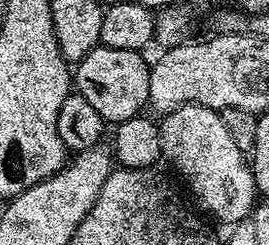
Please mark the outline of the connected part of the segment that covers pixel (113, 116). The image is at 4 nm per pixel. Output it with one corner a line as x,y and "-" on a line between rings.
99,44
76,64
72,74
76,93
84,96
84,100
88,100
88,104
92,104
96,112
100,112
103,123
117,124
129,118
137,118
145,111
142,109
147,109
151,63
145,62
142,57
137,50
108,48

